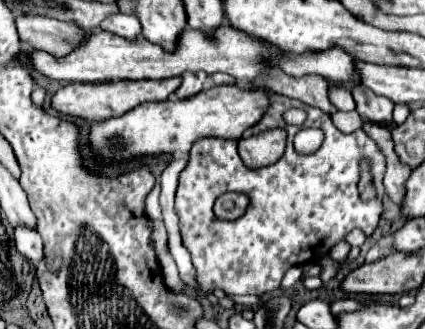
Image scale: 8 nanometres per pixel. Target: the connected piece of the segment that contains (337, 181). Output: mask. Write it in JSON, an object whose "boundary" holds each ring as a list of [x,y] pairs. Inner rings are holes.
{"boundary":[[[268,92],[270,106],[262,120],[256,126],[250,126],[242,138],[248,138],[252,134],[260,134],[268,128],[282,128],[286,126],[288,138],[286,138],[286,152],[284,156],[266,168],[250,170],[244,166],[242,158],[238,156],[238,142],[236,140],[222,140],[222,138],[202,138],[196,142],[190,150],[190,160],[186,170],[180,174],[180,184],[176,190],[176,214],[180,218],[180,234],[182,242],[188,248],[192,256],[192,264],[196,268],[196,278],[200,284],[200,294],[210,294],[214,288],[222,288],[226,294],[266,294],[280,288],[280,280],[286,274],[288,268],[304,264],[306,260],[312,260],[314,256],[320,258],[322,254],[330,252],[330,248],[344,240],[346,234],[354,228],[360,228],[366,236],[374,232],[378,226],[380,214],[382,214],[382,198],[384,198],[384,186],[382,178],[386,172],[386,160],[374,140],[364,130],[354,130],[352,134],[340,132],[328,114],[314,106],[304,106],[298,100],[290,100],[286,96]],[[288,108],[302,108],[306,112],[306,120],[302,126],[286,124],[282,118],[282,112]],[[302,128],[320,128],[324,132],[322,146],[308,156],[302,156],[294,150],[292,138]],[[360,158],[368,158],[372,162],[372,174],[374,174],[374,186],[378,190],[378,196],[374,200],[360,200],[358,194],[358,172],[360,172]],[[226,192],[244,192],[250,198],[250,206],[234,222],[224,222],[214,216],[214,202],[218,196]]]}

